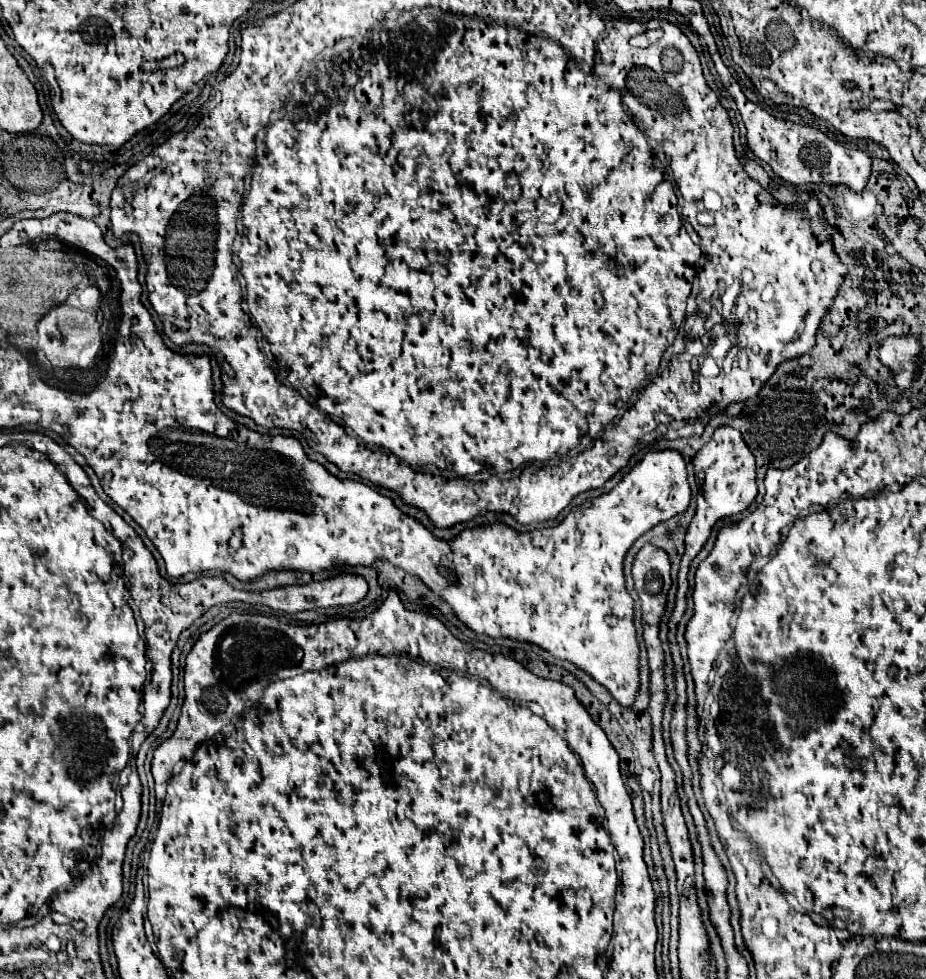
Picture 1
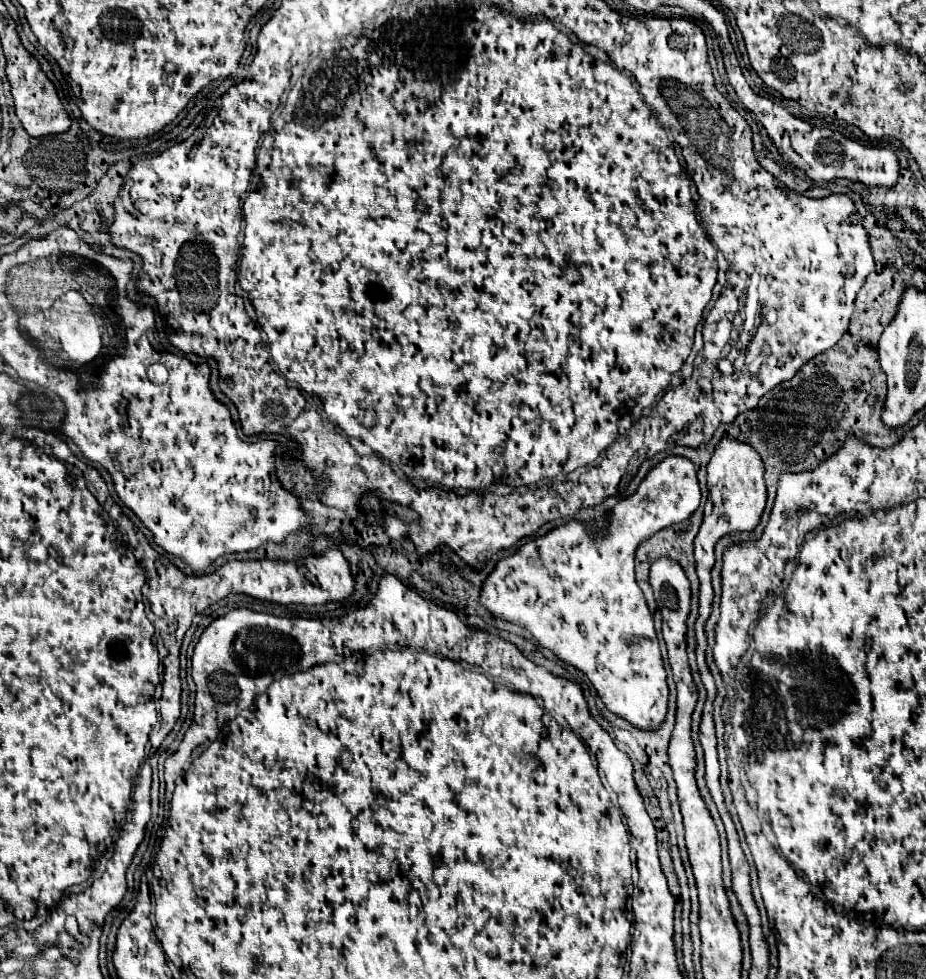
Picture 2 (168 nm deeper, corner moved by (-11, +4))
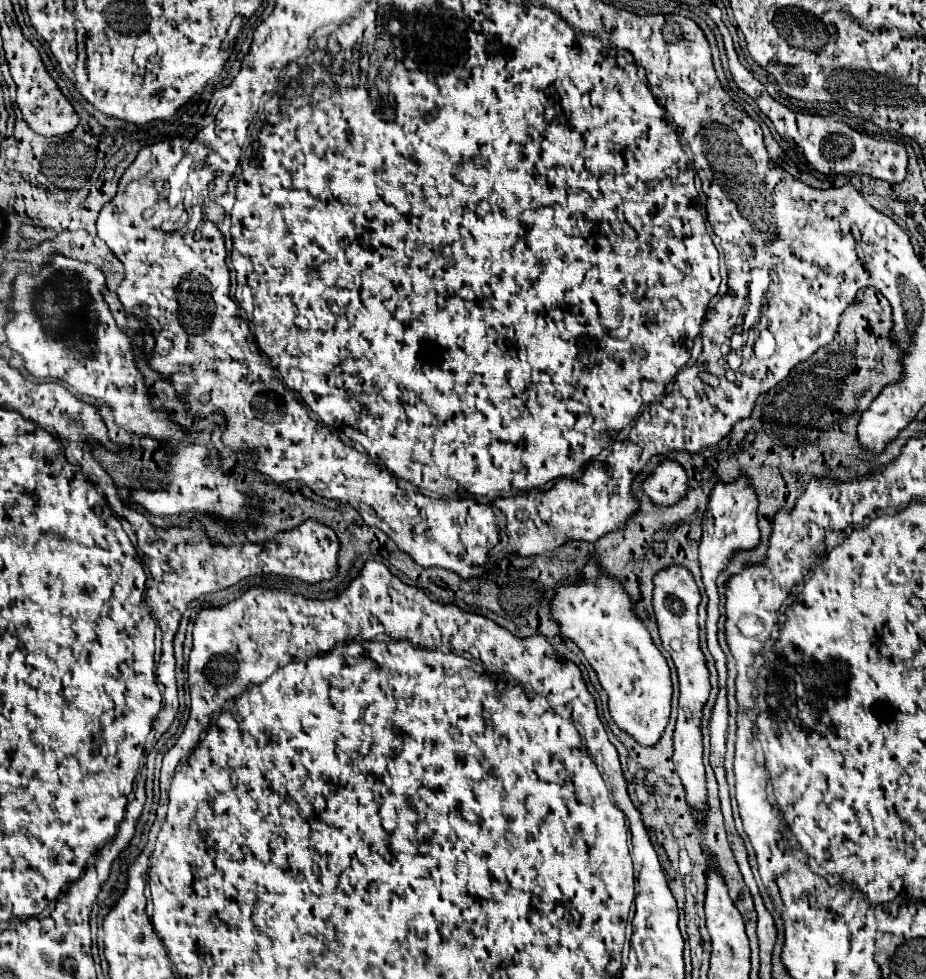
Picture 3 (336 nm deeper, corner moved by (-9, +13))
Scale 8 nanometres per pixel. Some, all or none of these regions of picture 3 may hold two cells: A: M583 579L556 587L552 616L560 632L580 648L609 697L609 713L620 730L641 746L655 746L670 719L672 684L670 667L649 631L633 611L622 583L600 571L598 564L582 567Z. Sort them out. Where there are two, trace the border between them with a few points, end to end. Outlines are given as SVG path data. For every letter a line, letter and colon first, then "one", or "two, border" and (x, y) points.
A: one

